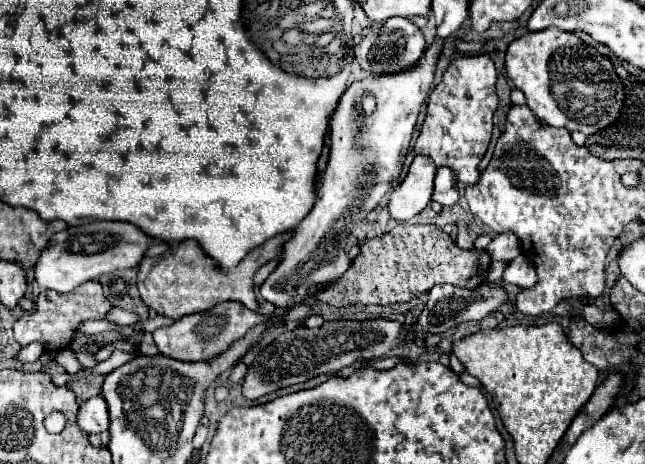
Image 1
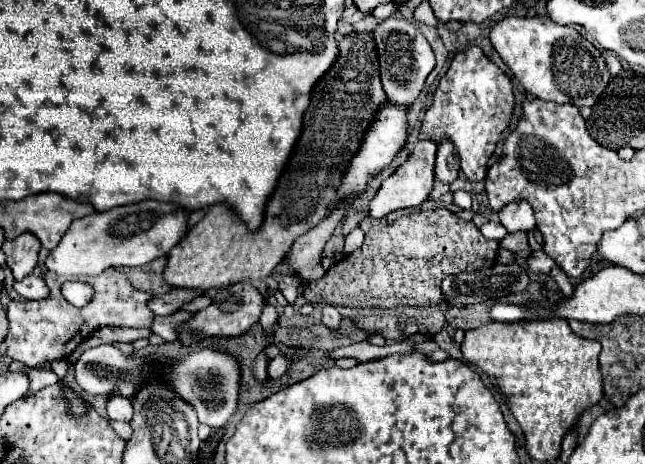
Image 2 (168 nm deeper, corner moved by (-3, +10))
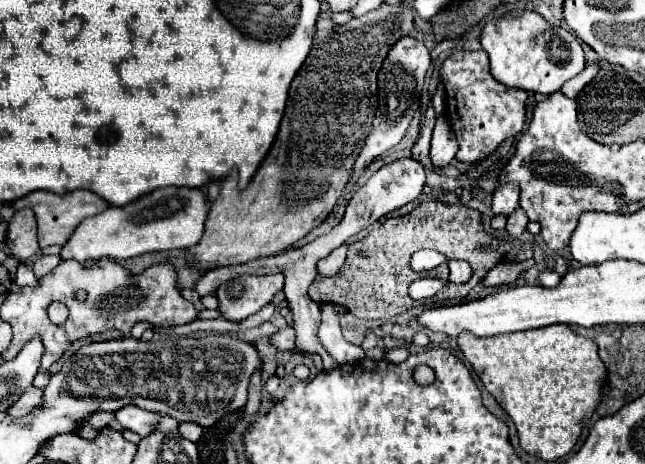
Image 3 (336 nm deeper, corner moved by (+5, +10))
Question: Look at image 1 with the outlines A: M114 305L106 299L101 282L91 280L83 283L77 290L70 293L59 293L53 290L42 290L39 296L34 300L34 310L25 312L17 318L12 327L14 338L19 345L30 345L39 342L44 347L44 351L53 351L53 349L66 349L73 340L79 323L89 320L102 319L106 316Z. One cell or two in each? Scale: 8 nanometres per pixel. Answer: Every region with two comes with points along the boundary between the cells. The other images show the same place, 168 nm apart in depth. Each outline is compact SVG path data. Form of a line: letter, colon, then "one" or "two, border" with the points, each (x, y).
A: one

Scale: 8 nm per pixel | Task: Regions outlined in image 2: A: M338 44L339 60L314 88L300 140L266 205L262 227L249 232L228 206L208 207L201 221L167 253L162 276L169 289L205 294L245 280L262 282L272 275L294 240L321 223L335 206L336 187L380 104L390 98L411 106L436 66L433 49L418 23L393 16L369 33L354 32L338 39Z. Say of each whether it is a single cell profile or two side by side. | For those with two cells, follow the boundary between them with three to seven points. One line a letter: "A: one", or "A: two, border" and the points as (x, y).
A: two, border (370, 33), (378, 64), (380, 84), (387, 97)

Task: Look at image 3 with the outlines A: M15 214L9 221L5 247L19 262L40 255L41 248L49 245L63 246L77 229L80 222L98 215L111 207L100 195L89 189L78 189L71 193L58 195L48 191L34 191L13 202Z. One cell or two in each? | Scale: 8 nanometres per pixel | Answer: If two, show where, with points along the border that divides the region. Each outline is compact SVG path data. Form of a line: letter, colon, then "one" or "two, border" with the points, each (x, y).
A: two, border (15, 211), (26, 206), (33, 211), (36, 222), (37, 242), (41, 247)

